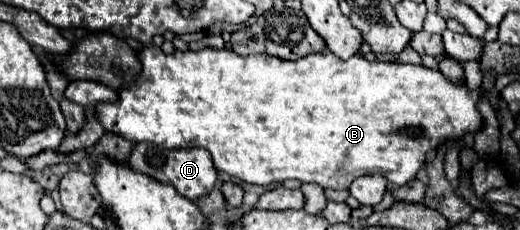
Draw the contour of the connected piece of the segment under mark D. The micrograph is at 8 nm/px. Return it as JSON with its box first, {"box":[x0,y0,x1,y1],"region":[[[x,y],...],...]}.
{"box":[127,143,217,201],"region":[[[137,143],[133,147],[133,153],[127,161],[127,165],[143,175],[149,175],[151,179],[159,181],[159,183],[169,183],[173,185],[179,195],[197,201],[199,197],[207,195],[209,191],[215,189],[217,183],[217,171],[213,167],[211,155],[207,153],[207,149],[173,149],[173,151],[165,151],[159,149],[153,143]]]}

